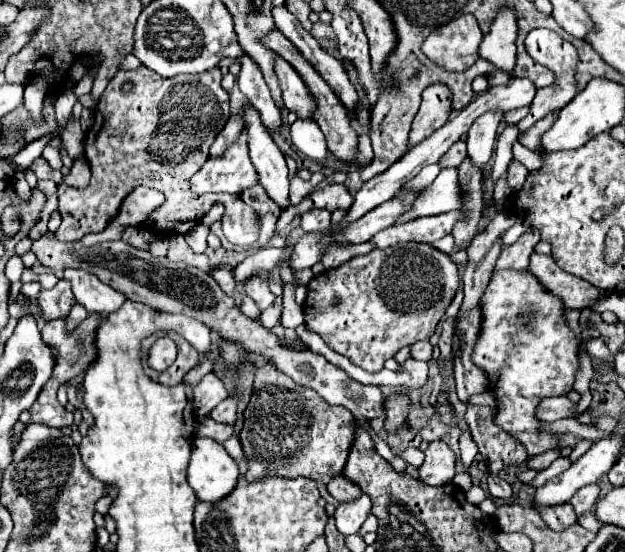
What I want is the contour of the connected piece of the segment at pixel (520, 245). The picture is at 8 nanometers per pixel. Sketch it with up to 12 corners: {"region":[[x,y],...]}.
{"region":[[528,229],[502,249],[496,269],[528,269],[540,231]]}

